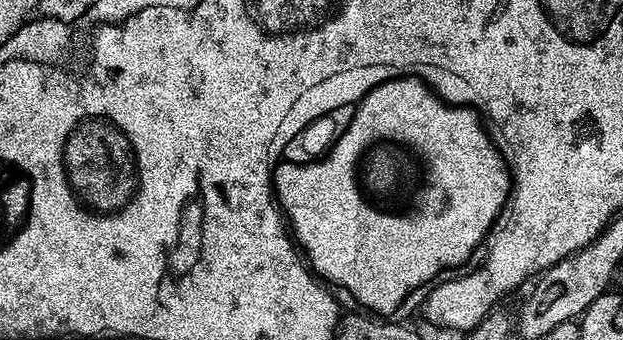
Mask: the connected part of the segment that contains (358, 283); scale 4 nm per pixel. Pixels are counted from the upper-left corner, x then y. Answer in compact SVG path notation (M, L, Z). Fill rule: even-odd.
M406 76L404 78L389 78L383 84L370 88L361 97L361 101L356 103L354 118L342 135L339 136L337 142L328 149L327 156L320 157L317 161L309 163L278 161L273 172L273 188L276 201L279 203L280 209L283 211L284 217L287 219L288 225L291 227L292 233L295 235L296 241L299 243L300 249L303 251L304 257L307 259L308 265L311 267L314 275L320 276L326 283L332 284L334 287L342 286L361 305L358 307L364 308L366 311L372 312L377 316L389 316L392 315L389 314L392 310L400 308L401 301L412 290L419 289L424 282L430 281L429 283L432 283L438 277L436 274L440 270L449 270L452 266L463 265L476 252L477 245L480 242L482 245L488 239L494 222L497 221L497 218L501 214L501 209L505 206L505 201L509 199L511 171L505 161L505 157L501 155L500 150L497 149L497 145L493 143L486 123L478 111L468 106L454 106L447 103L426 82L422 82L419 78ZM378 144L396 144L401 148L410 146L425 161L425 183L422 184L421 191L417 194L417 203L414 204L413 210L407 211L406 214L384 214L383 211L376 210L372 206L374 203L366 197L362 187L359 185L360 160L364 157L366 151Z

